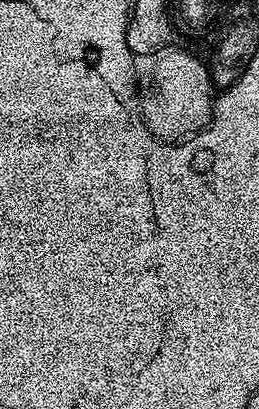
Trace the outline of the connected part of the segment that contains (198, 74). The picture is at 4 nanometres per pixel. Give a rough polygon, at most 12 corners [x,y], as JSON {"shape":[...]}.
{"shape":[[197,53],[138,60],[145,126],[159,147],[191,142],[214,117]]}

